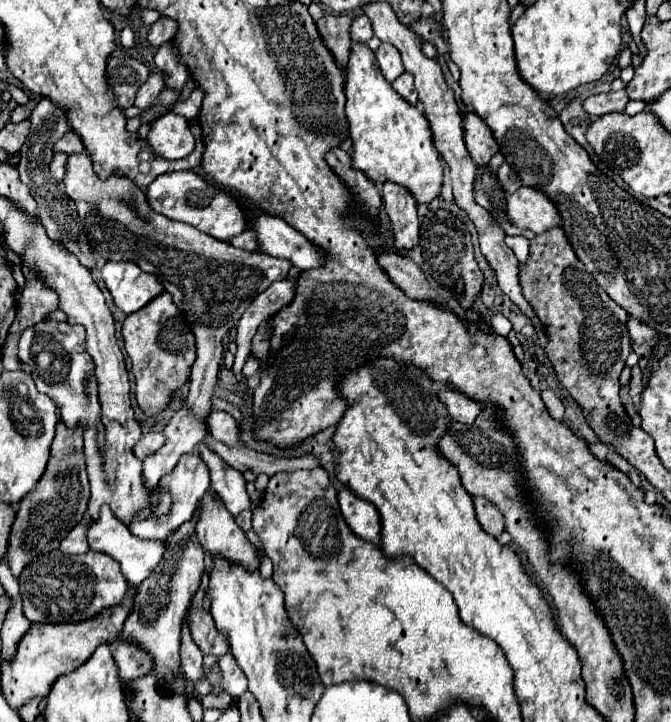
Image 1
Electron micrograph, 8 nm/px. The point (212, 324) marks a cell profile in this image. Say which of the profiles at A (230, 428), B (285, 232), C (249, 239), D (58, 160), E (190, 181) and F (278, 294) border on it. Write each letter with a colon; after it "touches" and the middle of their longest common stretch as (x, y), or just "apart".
A: touches (206, 421)
B: touches (276, 256)
C: touches (242, 248)
D: touches (65, 168)
E: touches (182, 221)
F: touches (251, 303)

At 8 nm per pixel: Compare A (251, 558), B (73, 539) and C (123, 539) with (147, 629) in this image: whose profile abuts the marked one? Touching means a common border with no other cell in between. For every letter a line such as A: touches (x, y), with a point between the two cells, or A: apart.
A: touches (196, 534)
B: apart
C: touches (156, 566)

